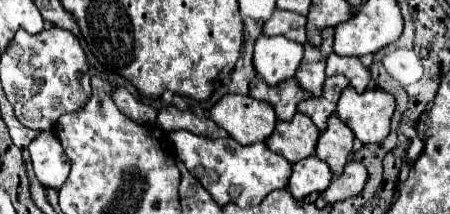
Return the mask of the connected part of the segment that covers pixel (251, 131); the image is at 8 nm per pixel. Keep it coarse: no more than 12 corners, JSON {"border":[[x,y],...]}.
{"border":[[225,94],[209,116],[239,144],[269,138],[271,104]]}

